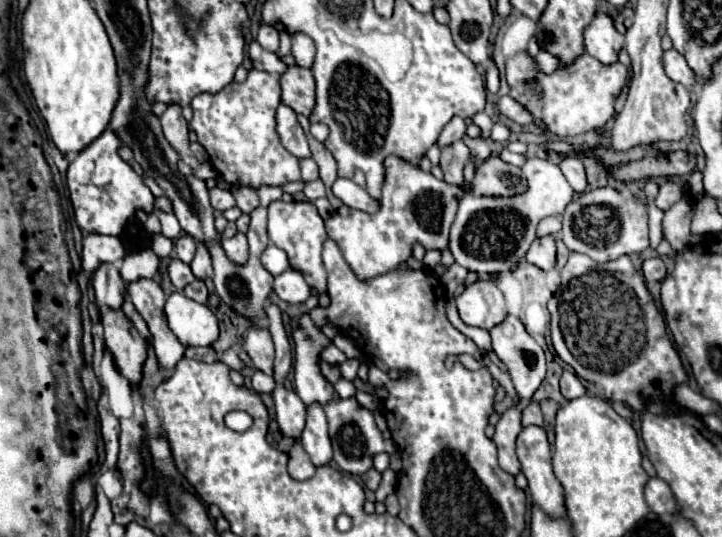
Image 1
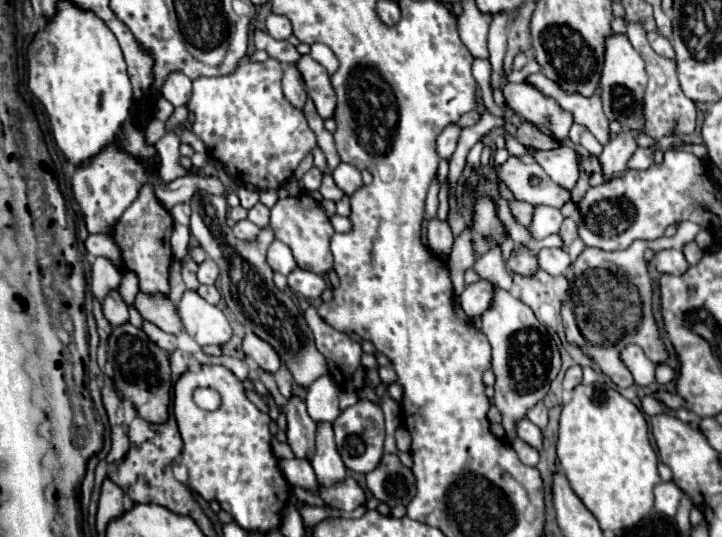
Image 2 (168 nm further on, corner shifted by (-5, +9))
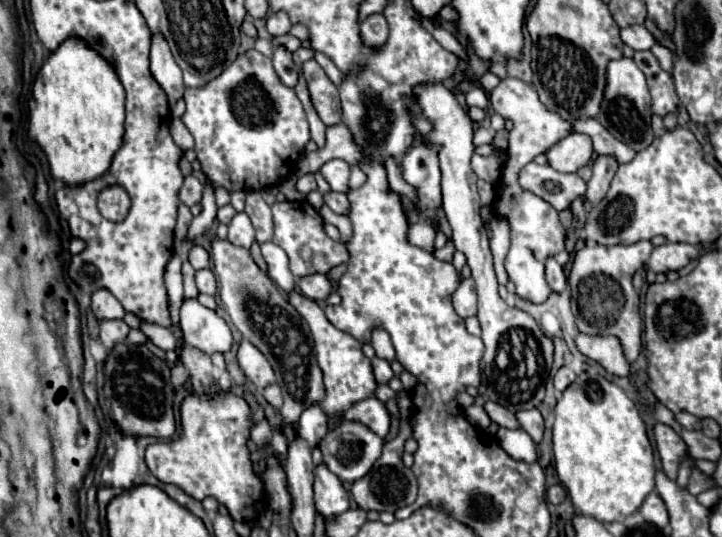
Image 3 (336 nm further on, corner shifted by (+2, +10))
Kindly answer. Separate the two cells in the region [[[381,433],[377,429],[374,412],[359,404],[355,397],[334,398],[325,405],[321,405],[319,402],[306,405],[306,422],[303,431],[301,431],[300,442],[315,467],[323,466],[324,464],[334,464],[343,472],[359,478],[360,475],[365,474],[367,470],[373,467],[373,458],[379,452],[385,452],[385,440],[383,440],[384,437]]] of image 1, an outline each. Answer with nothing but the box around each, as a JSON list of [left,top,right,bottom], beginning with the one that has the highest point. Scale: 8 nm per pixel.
[[323,398,385,478],[300,402,333,467]]

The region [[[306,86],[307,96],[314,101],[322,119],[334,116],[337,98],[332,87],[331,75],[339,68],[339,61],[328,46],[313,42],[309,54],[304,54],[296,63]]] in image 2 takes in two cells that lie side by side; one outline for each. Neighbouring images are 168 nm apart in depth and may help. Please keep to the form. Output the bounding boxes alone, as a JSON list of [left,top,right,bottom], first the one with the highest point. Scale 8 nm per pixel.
[[309,42,339,75],[296,54,337,120]]

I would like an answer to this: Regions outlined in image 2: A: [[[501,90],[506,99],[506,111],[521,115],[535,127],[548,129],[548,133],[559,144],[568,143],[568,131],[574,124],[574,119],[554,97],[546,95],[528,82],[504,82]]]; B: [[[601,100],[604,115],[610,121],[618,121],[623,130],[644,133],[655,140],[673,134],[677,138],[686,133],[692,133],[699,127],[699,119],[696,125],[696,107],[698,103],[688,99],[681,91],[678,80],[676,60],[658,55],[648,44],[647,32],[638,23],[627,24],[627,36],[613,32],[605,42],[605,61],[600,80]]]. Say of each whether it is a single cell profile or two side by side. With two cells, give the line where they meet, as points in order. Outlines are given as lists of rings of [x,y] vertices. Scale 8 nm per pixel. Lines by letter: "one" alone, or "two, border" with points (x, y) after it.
A: one
B: two, border (627, 35), (631, 46), (641, 56), (648, 77), (643, 95), (642, 132)

